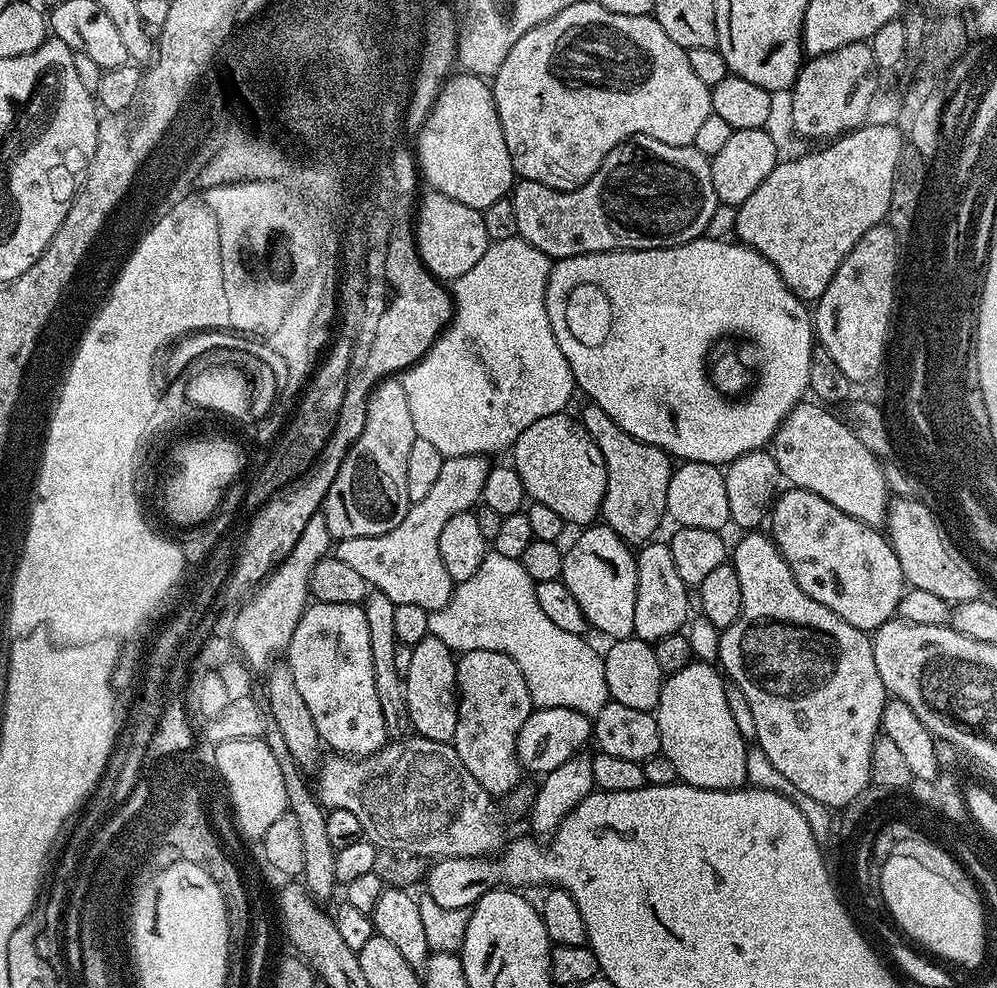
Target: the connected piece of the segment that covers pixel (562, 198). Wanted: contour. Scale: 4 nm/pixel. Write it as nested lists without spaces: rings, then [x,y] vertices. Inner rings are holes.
[[[633,136],[610,150],[602,166],[580,188],[559,192],[557,188],[542,186],[542,182],[520,180],[513,187],[510,199],[518,218],[518,236],[551,258],[682,246],[707,233],[718,203],[709,157],[691,146],[670,146],[649,136]]]

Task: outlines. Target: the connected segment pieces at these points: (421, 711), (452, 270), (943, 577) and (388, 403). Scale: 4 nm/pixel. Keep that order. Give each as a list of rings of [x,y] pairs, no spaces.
[[[431,634],[413,645],[412,650],[410,668],[404,675],[409,725],[417,736],[451,743],[457,726],[457,657],[441,639]]]
[[[428,190],[424,201],[419,201],[418,211],[414,216],[414,231],[421,265],[433,276],[447,282],[453,282],[460,275],[466,274],[486,253],[490,243],[481,209],[466,206],[435,190]]]
[[[896,498],[888,506],[886,535],[894,554],[898,554],[905,581],[911,587],[947,600],[952,606],[981,599],[980,573],[968,556],[959,556],[951,542],[944,540],[935,514],[922,501],[920,498]]]
[[[399,379],[381,380],[368,398],[366,410],[366,426],[362,434],[350,446],[346,458],[342,458],[342,466],[338,466],[338,474],[330,486],[324,499],[322,513],[333,541],[346,538],[366,538],[386,534],[406,518],[408,495],[406,494],[406,457],[410,454],[410,446],[414,446],[417,434],[414,430],[414,418],[410,418],[410,405],[406,403],[406,390]]]

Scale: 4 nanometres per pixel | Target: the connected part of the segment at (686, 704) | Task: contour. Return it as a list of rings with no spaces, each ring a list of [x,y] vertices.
[[[693,662],[671,673],[662,686],[654,715],[658,722],[660,752],[674,765],[683,783],[702,790],[745,787],[749,745],[745,744],[726,702],[726,680],[712,662]]]

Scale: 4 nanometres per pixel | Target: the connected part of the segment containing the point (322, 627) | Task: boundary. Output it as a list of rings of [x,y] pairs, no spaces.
[[[309,603],[301,615],[300,620],[297,622],[297,628],[294,630],[293,636],[289,640],[286,649],[286,663],[291,674],[294,676],[294,683],[299,693],[302,694],[303,701],[306,702],[307,709],[310,710],[310,715],[314,720],[314,726],[317,728],[321,741],[327,747],[329,744],[332,747],[329,749],[333,753],[359,758],[374,754],[378,749],[384,747],[386,741],[389,739],[389,734],[384,729],[384,723],[382,722],[382,709],[378,707],[378,693],[374,691],[374,661],[370,658],[370,629],[366,626],[366,614],[361,605]]]

